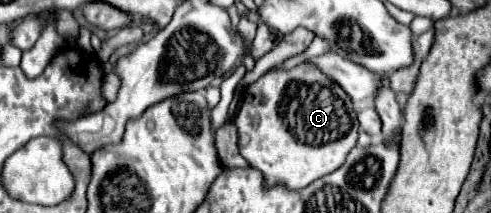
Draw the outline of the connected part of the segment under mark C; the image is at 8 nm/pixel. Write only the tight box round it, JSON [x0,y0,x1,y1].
[233,63,359,191]

